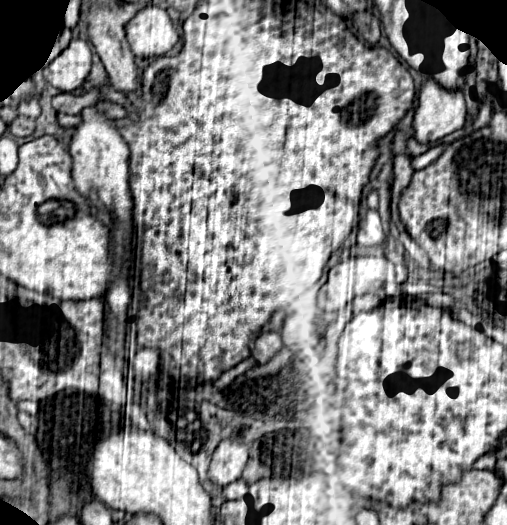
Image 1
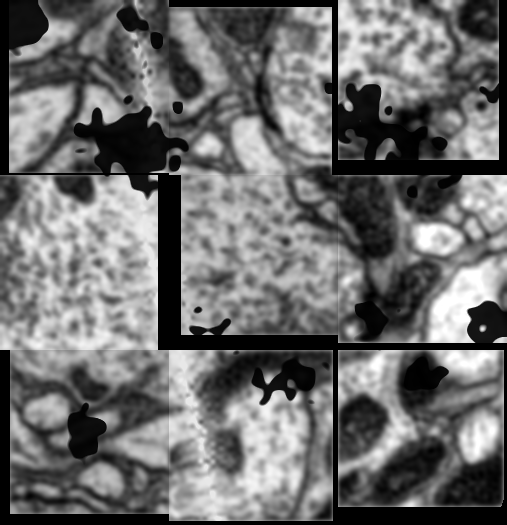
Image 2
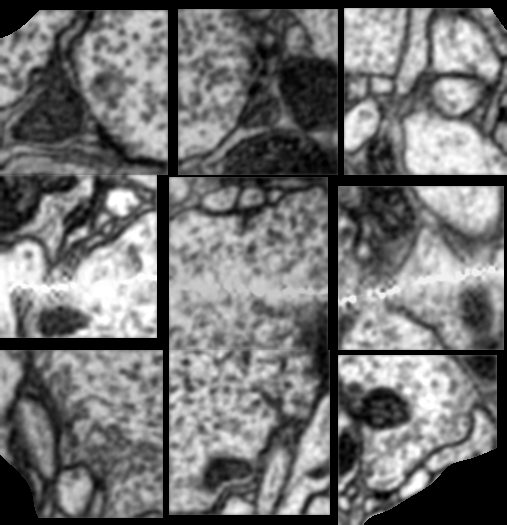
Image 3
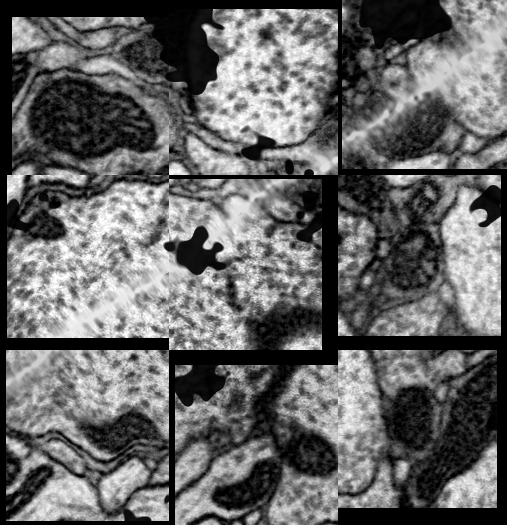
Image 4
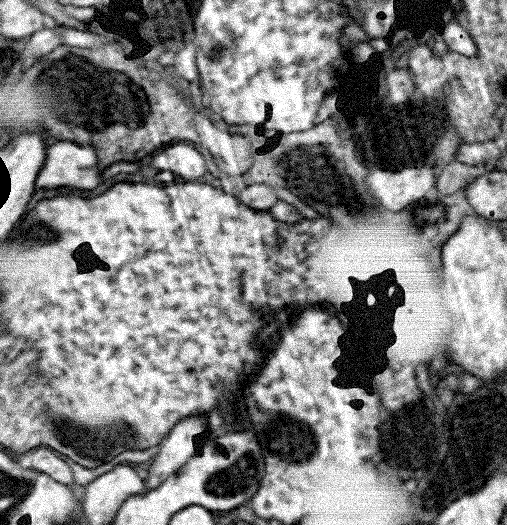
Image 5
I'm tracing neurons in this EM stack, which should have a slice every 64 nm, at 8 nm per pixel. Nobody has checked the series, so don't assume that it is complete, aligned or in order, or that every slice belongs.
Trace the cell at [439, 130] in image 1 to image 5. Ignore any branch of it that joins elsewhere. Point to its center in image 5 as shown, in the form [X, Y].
[68, 164]

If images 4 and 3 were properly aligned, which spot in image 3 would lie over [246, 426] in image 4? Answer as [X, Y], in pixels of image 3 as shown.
[306, 397]

